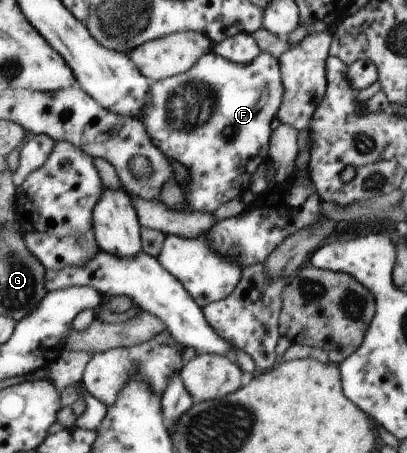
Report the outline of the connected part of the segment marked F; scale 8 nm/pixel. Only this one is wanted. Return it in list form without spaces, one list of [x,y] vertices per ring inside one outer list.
[[[212,51],[203,55],[187,72],[150,82],[147,105],[139,109],[140,122],[149,134],[150,141],[168,159],[186,167],[191,186],[182,191],[184,211],[213,213],[219,205],[235,200],[247,187],[253,171],[267,159],[267,145],[271,135],[271,119],[281,101],[281,84],[277,62],[270,53],[260,51],[253,61],[238,64],[219,57]]]

